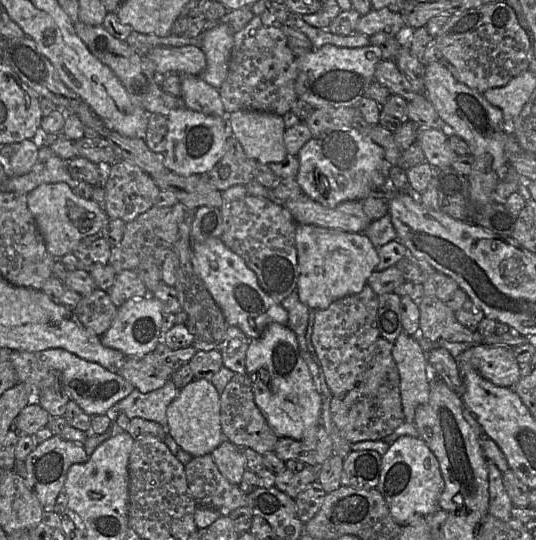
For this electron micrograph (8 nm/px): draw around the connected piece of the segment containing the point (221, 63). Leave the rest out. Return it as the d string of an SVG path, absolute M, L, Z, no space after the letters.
M222 23L204 31L201 49L206 56L206 68L198 77L216 89L227 76L235 33L230 26Z

